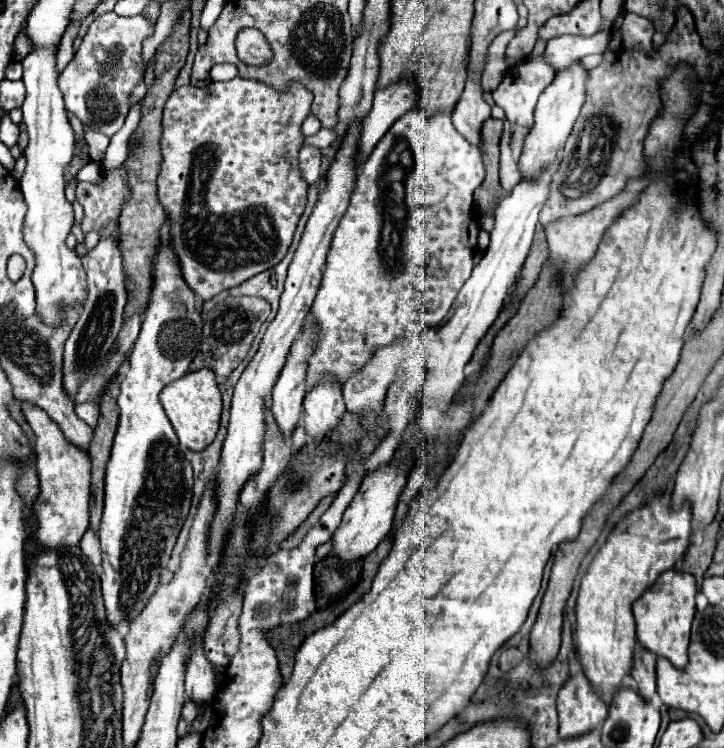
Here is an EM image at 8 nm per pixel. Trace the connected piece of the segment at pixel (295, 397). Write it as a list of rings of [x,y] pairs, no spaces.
[[[300,333],[290,349],[290,357],[272,391],[272,415],[284,441],[300,425],[304,401],[304,357],[308,357],[308,339]]]

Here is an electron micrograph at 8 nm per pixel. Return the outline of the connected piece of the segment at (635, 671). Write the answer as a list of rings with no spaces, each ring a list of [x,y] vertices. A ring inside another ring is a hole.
[[[638,645],[630,675],[636,681],[640,697],[644,701],[650,701],[656,695],[656,655],[648,653]]]

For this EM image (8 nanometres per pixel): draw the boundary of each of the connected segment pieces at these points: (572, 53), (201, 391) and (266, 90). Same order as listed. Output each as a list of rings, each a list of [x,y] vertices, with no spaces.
[[[610,31],[596,33],[594,37],[556,37],[546,45],[548,61],[556,65],[556,71],[564,69],[564,65],[572,65],[572,61],[582,59],[592,53],[604,53],[610,43]]]
[[[210,369],[186,373],[182,379],[164,387],[160,393],[160,401],[166,409],[166,415],[172,423],[178,439],[180,439],[180,445],[184,445],[190,451],[204,451],[214,441],[218,427],[220,427],[222,395],[220,395],[216,377]]]
[[[234,77],[232,81],[226,81],[226,83],[212,81],[206,87],[182,85],[168,97],[166,107],[164,107],[164,133],[162,133],[162,141],[160,141],[164,161],[162,161],[160,175],[158,175],[158,199],[168,215],[170,245],[176,253],[176,263],[180,263],[180,273],[184,275],[184,281],[196,293],[196,297],[200,301],[208,301],[208,299],[216,297],[218,293],[232,289],[266,269],[272,269],[276,263],[280,263],[284,259],[284,255],[292,243],[296,223],[298,223],[300,215],[304,213],[304,205],[306,205],[308,183],[304,181],[302,171],[298,167],[298,149],[304,143],[302,121],[310,115],[310,105],[312,105],[312,93],[308,93],[308,89],[304,89],[302,85],[294,85],[292,89],[288,89],[288,93],[276,93],[272,87],[268,87],[264,83],[242,79],[242,77]]]

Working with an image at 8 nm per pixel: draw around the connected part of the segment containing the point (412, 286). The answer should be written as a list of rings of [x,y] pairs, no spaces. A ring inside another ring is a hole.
[[[414,107],[410,109],[408,113],[404,113],[390,129],[388,133],[378,141],[378,145],[374,147],[374,151],[368,155],[368,161],[364,161],[362,165],[362,173],[358,175],[358,181],[356,181],[356,189],[352,193],[352,199],[350,199],[350,207],[348,211],[344,213],[336,233],[334,233],[334,239],[332,239],[332,247],[328,251],[328,259],[326,259],[326,269],[324,269],[324,275],[322,275],[322,283],[320,283],[320,289],[318,289],[318,295],[308,311],[308,317],[304,321],[304,329],[314,329],[314,345],[312,345],[312,355],[308,357],[306,361],[306,391],[312,391],[318,383],[322,383],[324,379],[334,379],[338,385],[344,385],[354,373],[358,373],[360,369],[364,369],[364,365],[372,359],[374,351],[380,349],[380,347],[386,347],[386,345],[392,345],[396,341],[400,341],[402,337],[406,337],[408,341],[412,341],[412,337],[420,337],[420,333],[424,331],[424,325],[426,327],[438,327],[442,323],[442,319],[446,317],[446,313],[450,311],[456,295],[460,293],[464,281],[470,277],[472,273],[472,257],[476,253],[476,237],[478,237],[478,217],[476,213],[472,211],[472,193],[474,189],[484,181],[484,163],[482,163],[482,155],[478,149],[472,149],[472,145],[468,145],[468,141],[456,133],[452,121],[450,121],[450,115],[446,113],[438,113],[438,115],[432,115],[432,117],[426,117],[426,113],[420,109],[420,107]],[[402,159],[410,159],[410,167],[402,167]],[[394,167],[402,167],[404,171],[404,177],[402,177],[402,185],[404,185],[404,199],[400,203],[394,203],[390,197],[388,197],[388,181],[384,179],[384,173],[388,169],[394,169]]]

